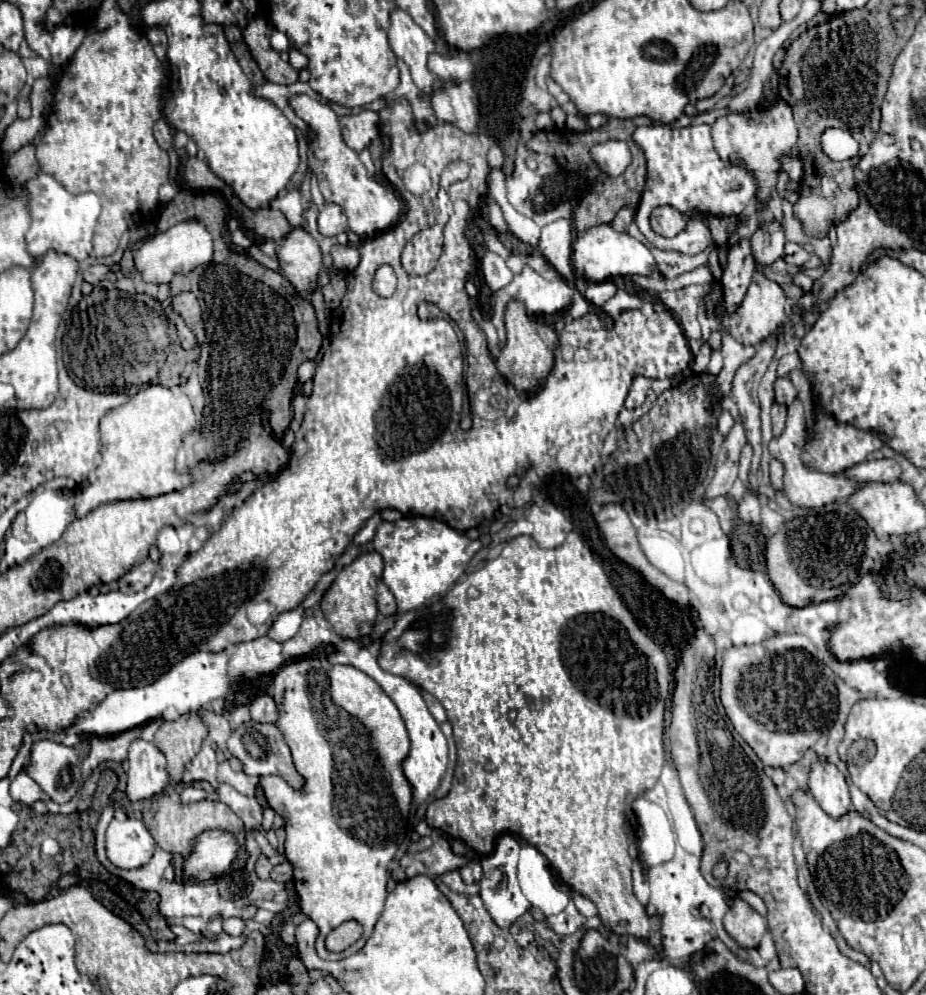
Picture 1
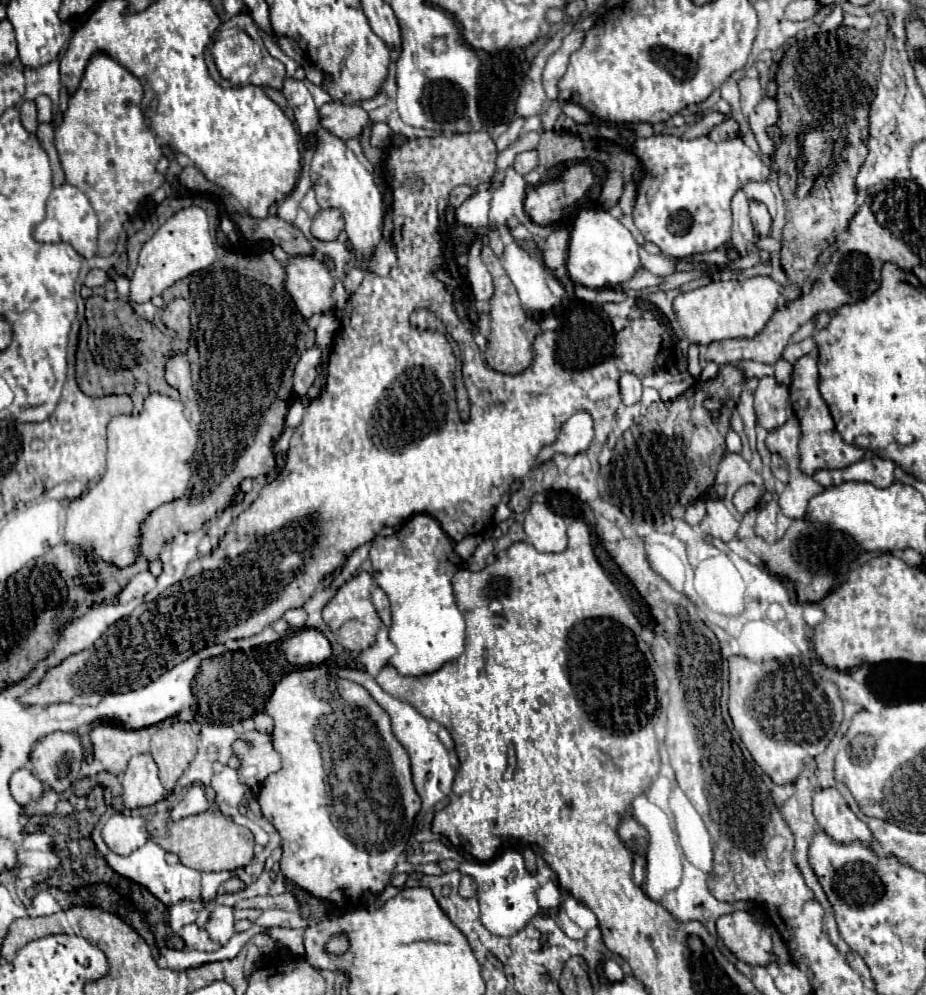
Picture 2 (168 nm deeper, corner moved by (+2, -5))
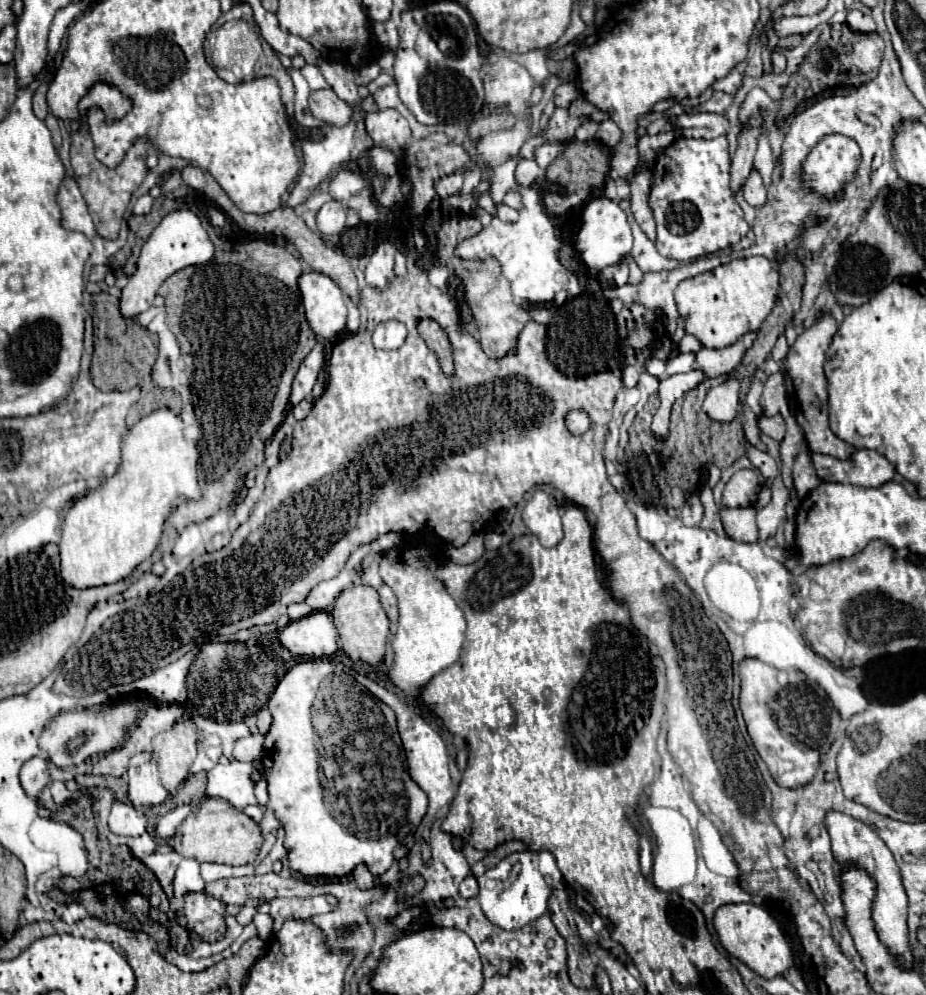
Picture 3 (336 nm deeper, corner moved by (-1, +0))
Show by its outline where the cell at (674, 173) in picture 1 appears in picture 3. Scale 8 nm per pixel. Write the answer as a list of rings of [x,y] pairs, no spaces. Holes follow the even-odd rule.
[[[679,137],[671,147],[667,147],[655,159],[653,183],[649,193],[649,207],[653,209],[657,221],[657,237],[655,247],[663,257],[675,261],[699,259],[709,253],[717,253],[721,249],[733,247],[741,237],[747,235],[749,225],[743,219],[743,211],[731,193],[731,177],[729,177],[729,143],[725,137],[717,139],[685,139]]]

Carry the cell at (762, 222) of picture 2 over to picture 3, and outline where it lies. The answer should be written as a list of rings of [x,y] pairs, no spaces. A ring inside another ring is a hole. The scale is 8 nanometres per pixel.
[[[751,171],[745,185],[743,185],[743,197],[749,205],[753,207],[761,207],[765,201],[767,201],[767,195],[765,195],[765,185],[761,181],[761,175],[759,171]]]

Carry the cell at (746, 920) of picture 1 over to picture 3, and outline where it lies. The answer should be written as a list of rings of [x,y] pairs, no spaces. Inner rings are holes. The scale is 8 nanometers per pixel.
[[[729,903],[721,905],[715,911],[713,927],[717,931],[719,943],[723,949],[737,957],[741,963],[745,963],[751,971],[755,971],[763,979],[773,979],[783,975],[793,965],[791,947],[779,929],[779,923],[759,905],[753,903]]]

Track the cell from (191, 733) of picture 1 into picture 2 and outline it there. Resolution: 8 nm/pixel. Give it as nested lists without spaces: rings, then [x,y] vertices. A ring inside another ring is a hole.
[[[174,722],[162,726],[152,736],[152,756],[160,768],[160,780],[166,790],[172,790],[196,754],[198,734],[190,722]]]

